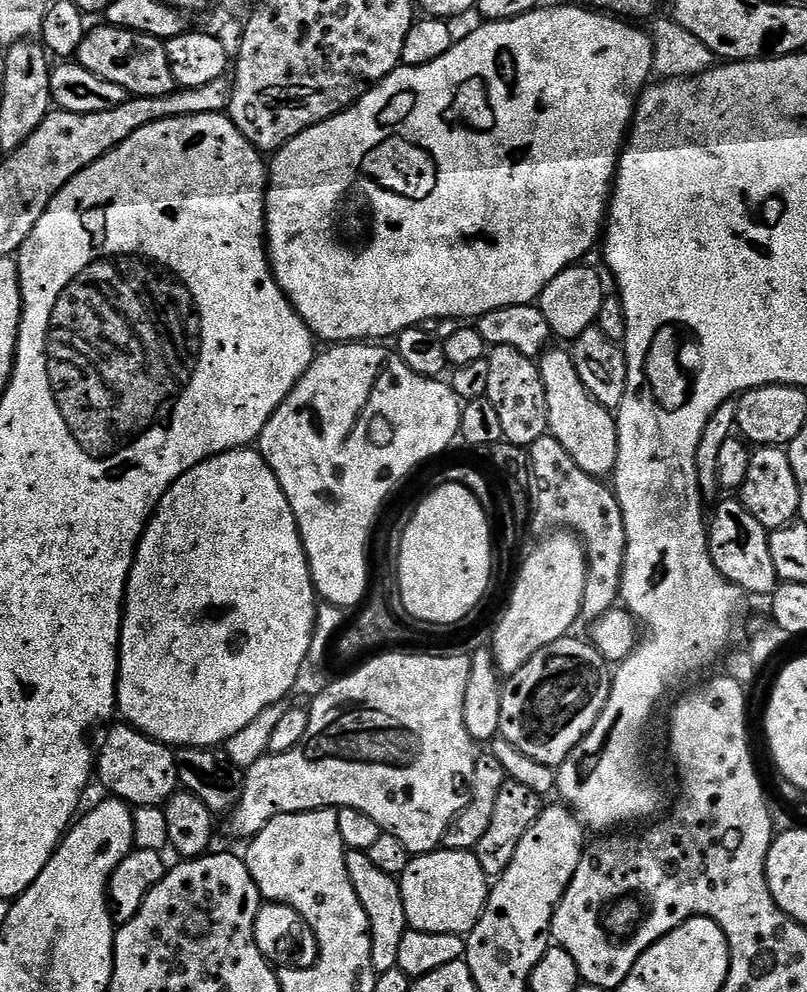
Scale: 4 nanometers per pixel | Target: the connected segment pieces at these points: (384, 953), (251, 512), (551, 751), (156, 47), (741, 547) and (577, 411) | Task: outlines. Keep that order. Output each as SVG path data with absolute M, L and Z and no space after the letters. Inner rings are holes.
M349 851L344 857L350 882L358 894L358 902L362 902L362 910L366 910L366 918L370 922L372 935L372 964L377 973L385 972L396 967L398 946L405 932L409 931L406 910L402 906L400 881L390 874L382 874L374 862L370 862L367 852Z
M249 446L246 448L235 448L229 452L223 452L217 456L211 456L206 462L202 462L198 466L194 466L194 470L190 470L186 474L182 474L182 478L178 478L178 482L174 482L174 486L170 486L170 490L166 495L160 499L160 505L156 507L156 511L152 513L152 519L149 520L147 528L144 530L143 536L140 538L139 544L136 545L136 556L132 560L133 573L139 574L139 572L160 572L160 576L168 584L171 591L168 596L160 594L158 590L158 584L154 580L148 578L138 578L138 576L129 577L128 589L124 592L124 615L120 621L120 673L116 679L116 707L119 715L132 727L140 731L143 736L148 736L151 740L157 740L159 744L167 744L173 749L179 750L182 748L207 748L209 750L215 749L217 746L224 745L230 738L234 738L234 734L238 734L238 730L246 730L246 726L250 726L250 722L254 722L254 718L258 718L258 714L262 714L262 710L266 710L270 706L281 703L285 699L284 695L288 691L295 689L296 679L299 678L300 671L302 670L302 662L308 657L308 651L310 650L310 642L312 641L312 630L316 623L316 613L318 611L318 604L315 599L308 600L308 592L310 596L310 589L312 588L312 575L308 569L308 559L304 553L304 543L300 540L300 531L296 525L296 519L294 518L294 510L290 510L290 502L286 498L286 494L282 494L282 486L278 486L278 478L274 478L274 470L270 470L270 466L266 463L262 457L260 457L259 451L255 447ZM225 594L232 594L230 597L230 603L232 608L229 613L224 616L217 616L212 618L205 618L199 616L199 611L202 606L208 602L208 600L222 600L227 596ZM268 612L289 612L290 615L296 616L293 620L283 620L280 616L268 616Z
M587 639L556 640L538 650L513 676L507 677L500 697L500 736L524 756L544 766L558 766L584 740L602 714L612 693L610 665Z
M99 27L85 35L75 55L78 63L90 74L124 88L132 96L165 96L177 91L178 85L170 70L170 58L164 49L165 41L141 32Z
M739 499L724 500L717 506L713 516L711 513L708 524L708 552L721 576L745 594L753 592L756 596L768 598L778 587L774 558L770 558L769 535L769 529L763 528L758 518L745 510Z
M553 347L539 357L540 377L546 390L546 406L548 407L548 431L558 442L562 442L562 450L586 470L586 474L597 478L611 477L616 469L618 434L616 418L609 409L597 402L590 390L582 386L582 378L578 378L578 370L574 370L571 351Z

